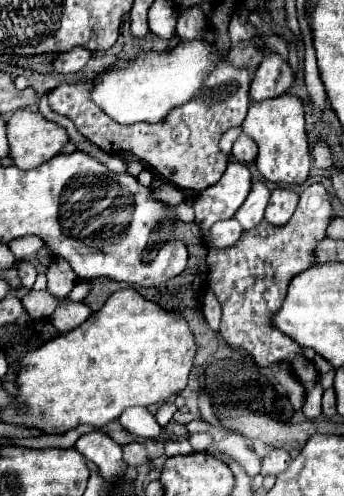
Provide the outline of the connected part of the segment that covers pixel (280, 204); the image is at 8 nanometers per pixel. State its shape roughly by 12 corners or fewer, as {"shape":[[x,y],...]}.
{"shape":[[289,189],[271,193],[265,219],[283,225],[291,219],[299,195]]}

